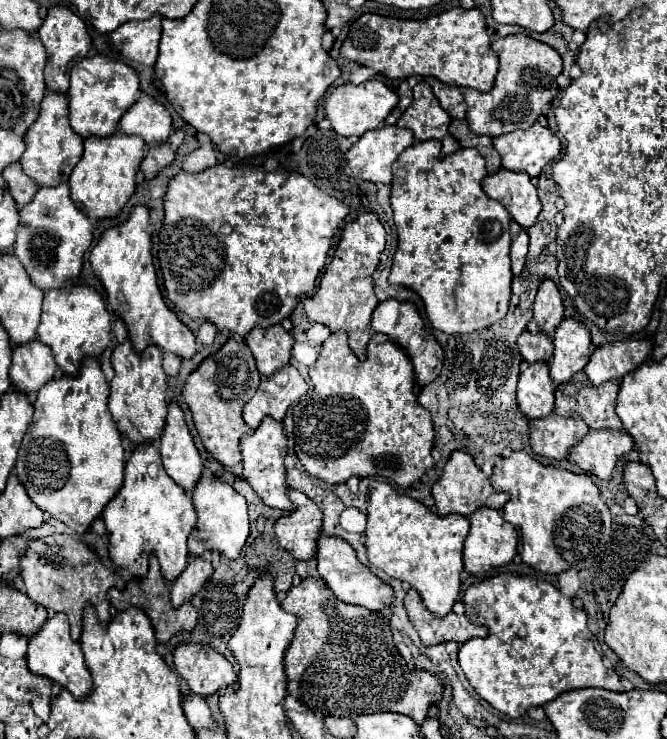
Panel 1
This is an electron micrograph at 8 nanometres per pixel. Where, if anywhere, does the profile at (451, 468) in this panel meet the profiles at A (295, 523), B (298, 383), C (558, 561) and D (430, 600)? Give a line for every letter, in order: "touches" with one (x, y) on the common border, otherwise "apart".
A: apart
B: apart
C: touches (499, 491)
D: touches (449, 514)

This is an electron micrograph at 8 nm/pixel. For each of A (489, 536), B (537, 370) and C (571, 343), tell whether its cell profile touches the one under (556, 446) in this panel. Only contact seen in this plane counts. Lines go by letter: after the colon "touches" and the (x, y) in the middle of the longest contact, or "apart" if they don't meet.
A: apart
B: touches (541, 416)
C: apart

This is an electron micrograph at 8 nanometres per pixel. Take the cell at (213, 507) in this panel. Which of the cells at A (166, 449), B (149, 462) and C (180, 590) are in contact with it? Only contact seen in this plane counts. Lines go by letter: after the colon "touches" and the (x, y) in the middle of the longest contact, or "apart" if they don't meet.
A: touches (196, 484)
B: touches (195, 525)
C: touches (201, 555)

